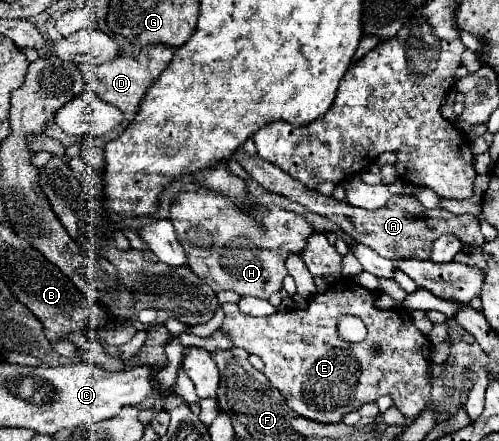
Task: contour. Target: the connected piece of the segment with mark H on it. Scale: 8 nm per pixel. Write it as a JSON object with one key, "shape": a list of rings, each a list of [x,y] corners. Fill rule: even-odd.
{"shape":[[[206,190],[180,192],[180,196],[170,204],[170,220],[186,252],[188,266],[192,268],[196,276],[200,276],[214,292],[232,290],[232,292],[238,292],[240,296],[256,296],[256,298],[270,298],[270,294],[282,288],[282,280],[288,274],[284,266],[286,256],[290,252],[302,252],[306,238],[312,234],[312,226],[294,212],[288,212],[278,206],[238,208]],[[258,222],[266,226],[266,232],[258,228]]]}

